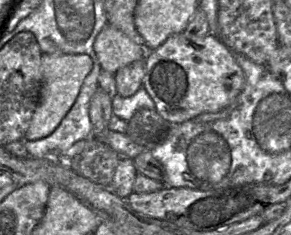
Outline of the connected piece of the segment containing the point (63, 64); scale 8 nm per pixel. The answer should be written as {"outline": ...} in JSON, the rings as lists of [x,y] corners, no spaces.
{"outline":[[[44,54],[42,56],[42,86],[38,105],[33,113],[25,139],[33,141],[45,138],[55,131],[73,106],[84,79],[93,67],[86,54]]]}

